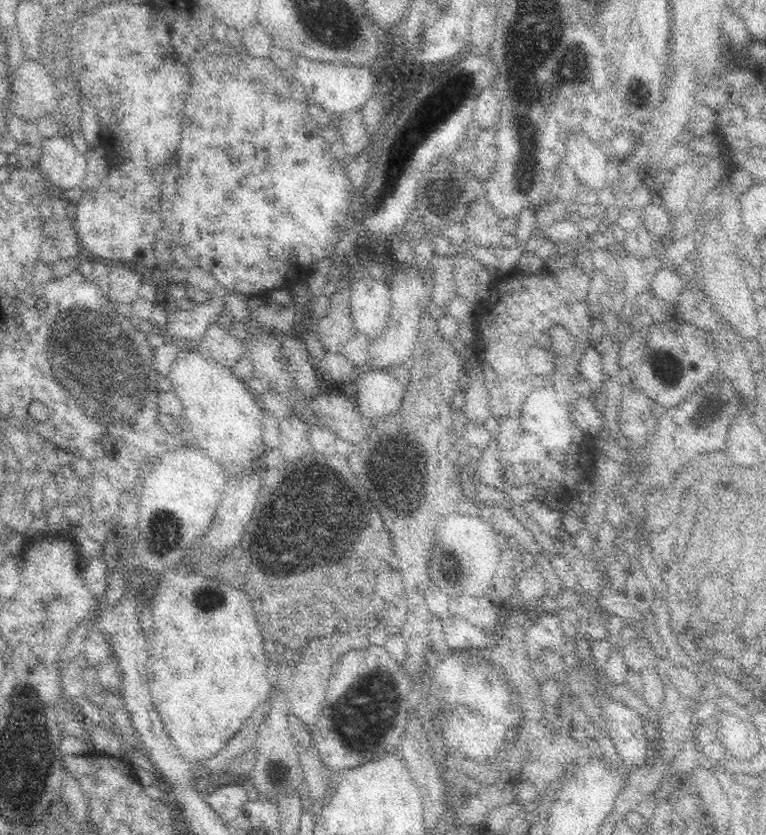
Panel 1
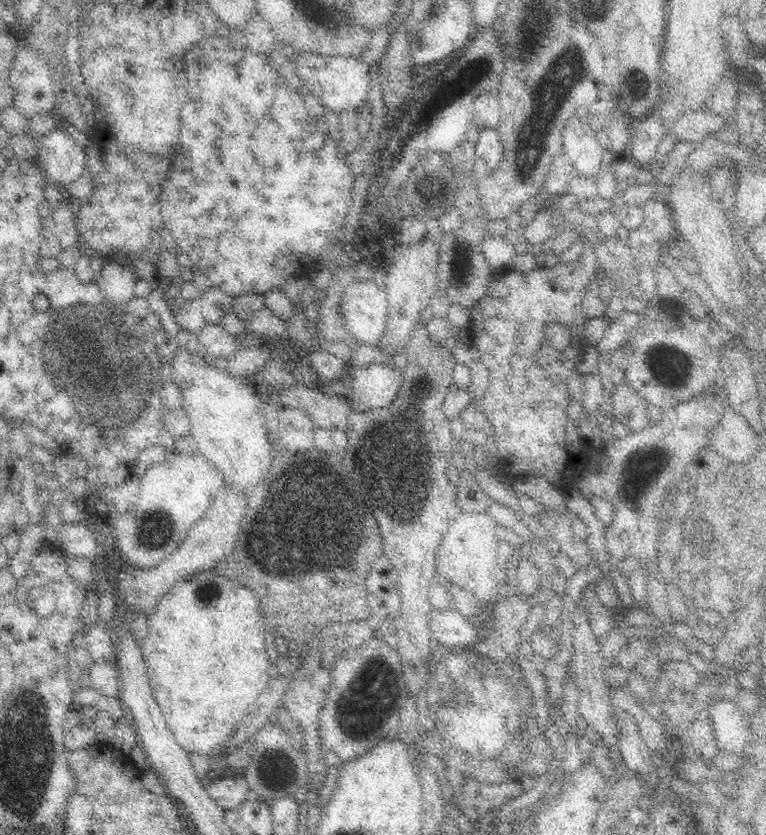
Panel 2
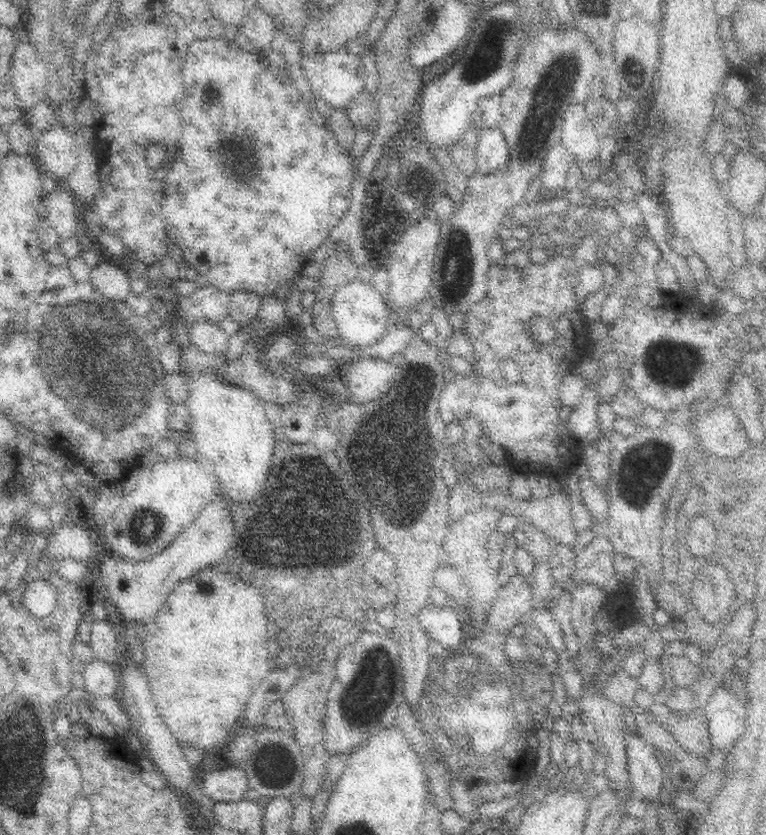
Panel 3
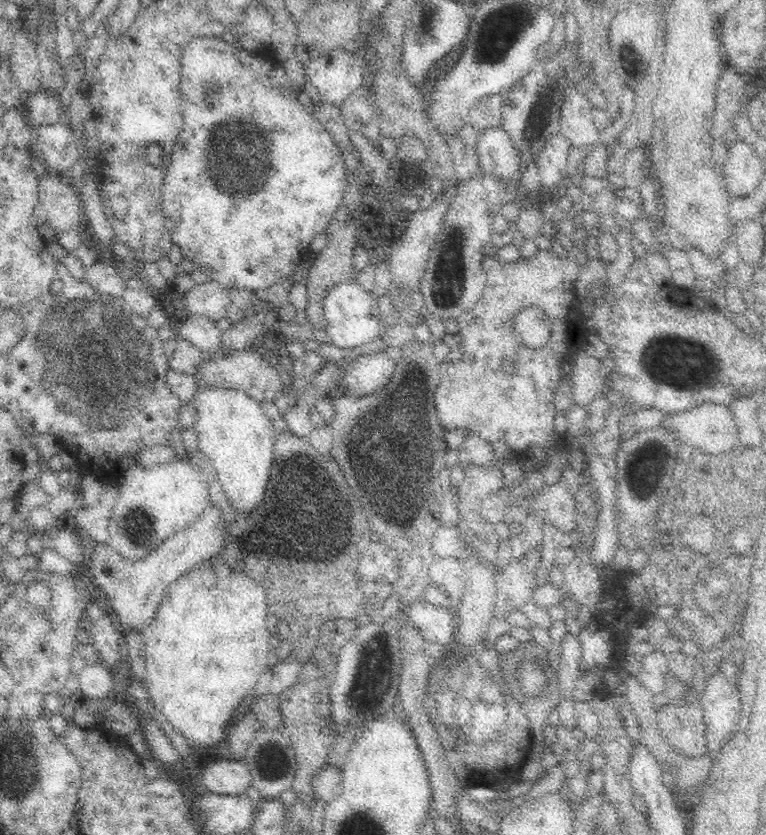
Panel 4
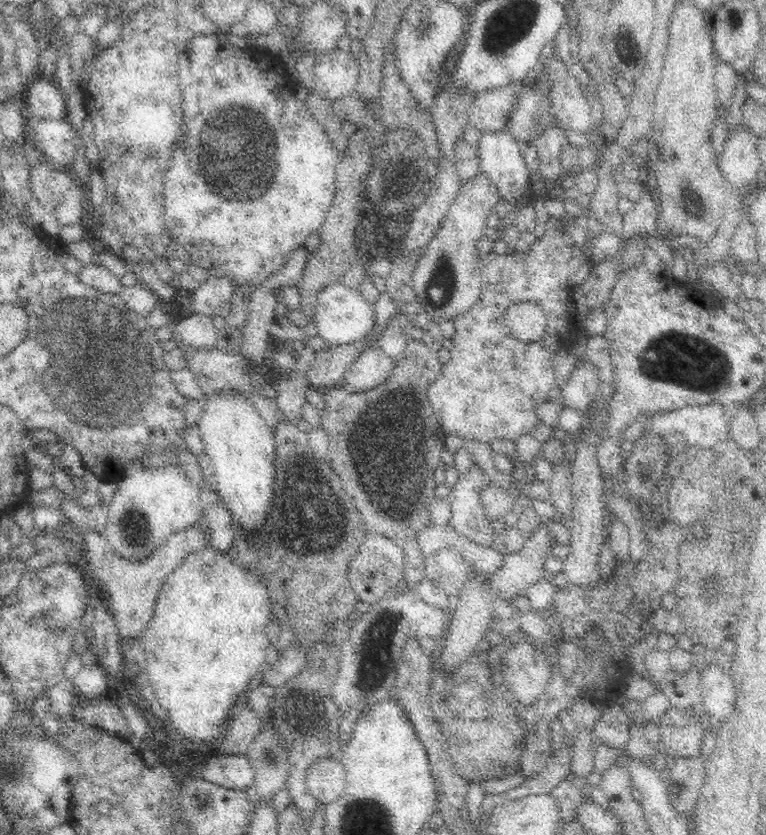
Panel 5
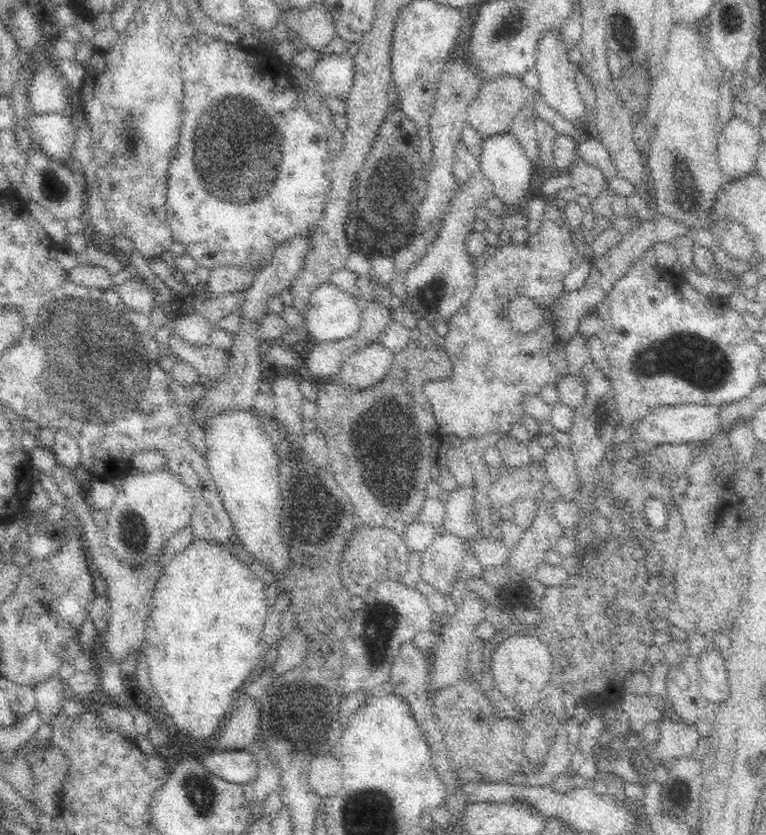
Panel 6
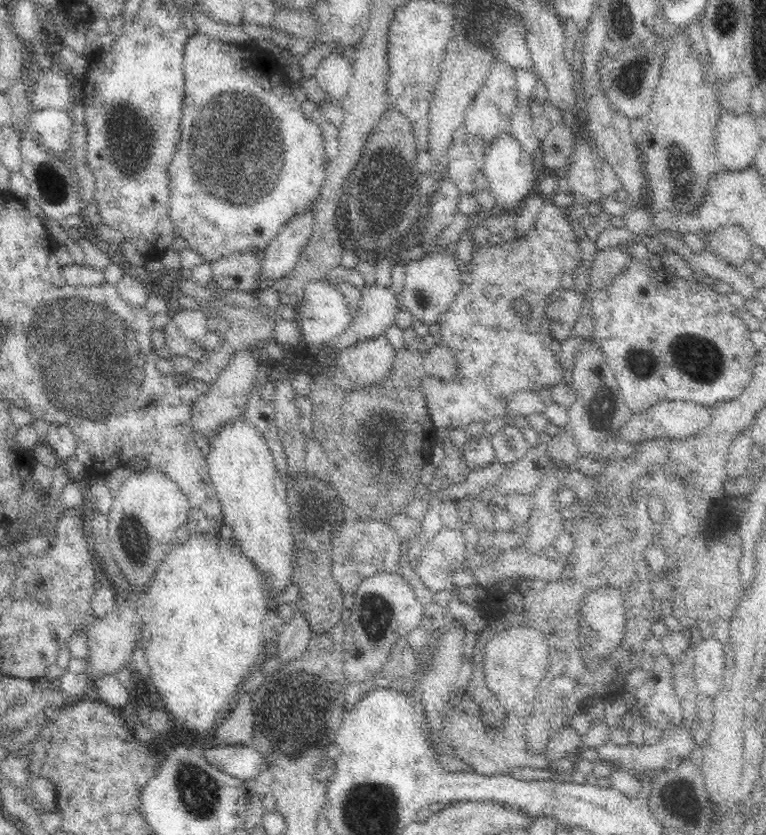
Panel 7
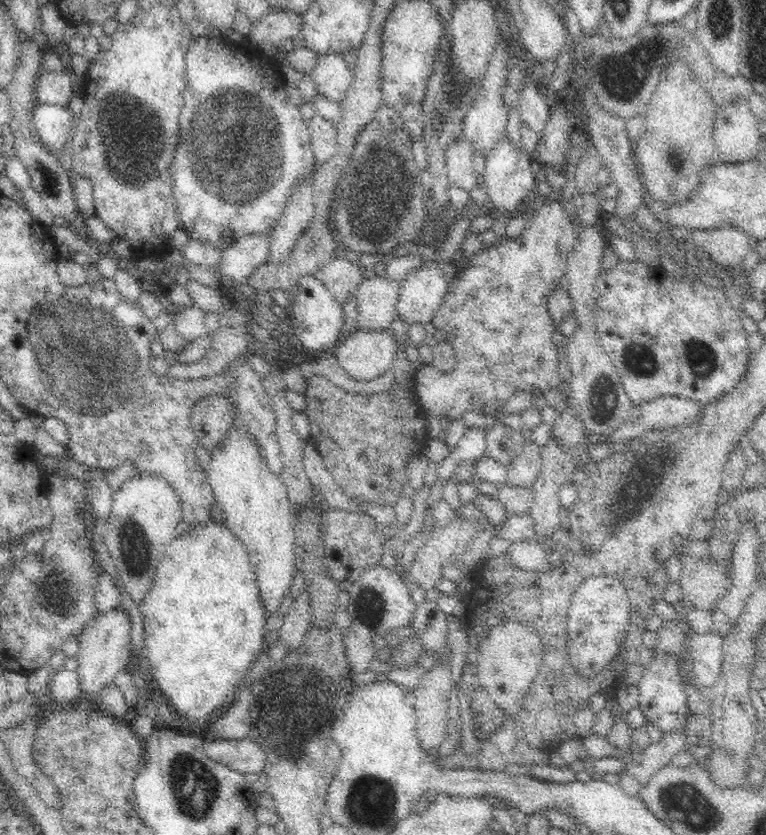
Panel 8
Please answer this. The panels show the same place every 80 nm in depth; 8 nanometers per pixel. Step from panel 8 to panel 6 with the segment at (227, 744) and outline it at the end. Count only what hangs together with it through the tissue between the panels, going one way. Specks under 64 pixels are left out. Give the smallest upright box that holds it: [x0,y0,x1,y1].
[202,750,256,785]

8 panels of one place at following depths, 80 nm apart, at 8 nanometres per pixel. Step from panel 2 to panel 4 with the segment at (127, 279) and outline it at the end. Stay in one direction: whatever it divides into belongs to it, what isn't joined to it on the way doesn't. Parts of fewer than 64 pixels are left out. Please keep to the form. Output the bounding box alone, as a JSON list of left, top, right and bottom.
[85,262,127,299]

